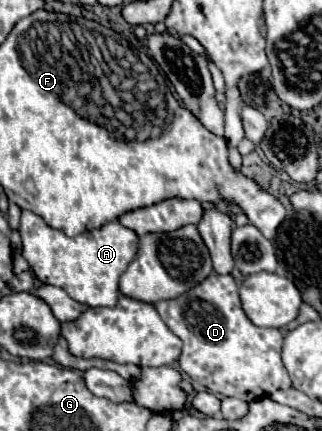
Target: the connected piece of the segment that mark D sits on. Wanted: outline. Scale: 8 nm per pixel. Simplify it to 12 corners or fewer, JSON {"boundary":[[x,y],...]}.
{"boundary":[[230,274],[156,302],[180,368],[252,402],[290,388],[280,330],[246,318]]}

